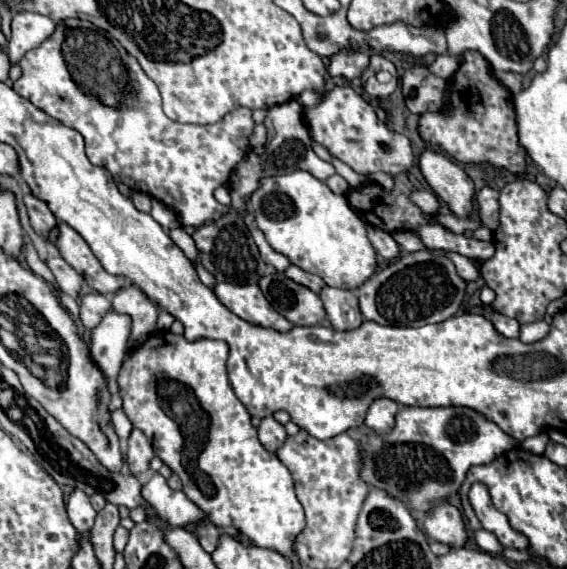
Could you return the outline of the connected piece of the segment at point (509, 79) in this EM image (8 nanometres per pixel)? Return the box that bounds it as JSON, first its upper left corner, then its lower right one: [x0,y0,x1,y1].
[495,72,523,94]

